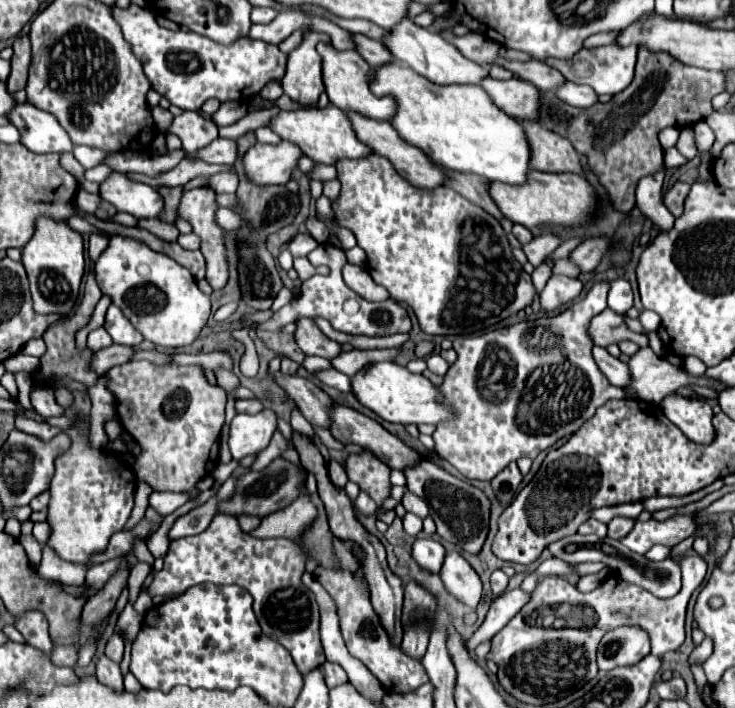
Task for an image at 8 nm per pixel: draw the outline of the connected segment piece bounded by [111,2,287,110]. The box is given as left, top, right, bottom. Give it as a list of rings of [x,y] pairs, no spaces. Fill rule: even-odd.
[[[133,2],[127,8],[117,8],[113,4],[111,12],[119,22],[131,52],[141,62],[153,90],[183,110],[199,110],[209,98],[217,98],[221,102],[249,98],[267,82],[281,80],[285,74],[287,54],[283,54],[279,46],[251,38],[241,38],[231,46],[223,46],[195,32],[173,32],[161,28],[149,10]]]

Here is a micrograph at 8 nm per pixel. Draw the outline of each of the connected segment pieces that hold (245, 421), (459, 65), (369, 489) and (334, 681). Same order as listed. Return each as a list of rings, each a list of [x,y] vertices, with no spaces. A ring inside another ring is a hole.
[[[261,410],[259,414],[237,414],[231,422],[229,448],[235,460],[249,454],[257,454],[267,448],[277,428],[277,416],[273,410]]]
[[[409,18],[395,24],[395,28],[391,28],[381,40],[387,44],[387,48],[391,48],[391,56],[395,56],[397,62],[407,64],[435,84],[479,84],[489,74],[485,68],[465,58],[451,42],[445,42],[439,34],[417,26]]]
[[[363,448],[361,454],[349,454],[345,460],[345,472],[351,482],[359,484],[363,492],[367,492],[377,508],[391,496],[391,468],[373,456],[369,448]]]
[[[325,662],[323,664],[323,674],[325,674],[325,684],[329,688],[335,688],[335,686],[341,686],[341,684],[347,682],[347,674],[345,674],[345,670],[339,664]]]

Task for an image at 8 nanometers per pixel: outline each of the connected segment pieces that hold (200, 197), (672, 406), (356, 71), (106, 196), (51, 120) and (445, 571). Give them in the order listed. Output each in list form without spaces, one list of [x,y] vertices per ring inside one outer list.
[[[209,186],[195,188],[195,190],[189,190],[189,192],[183,194],[181,204],[177,208],[177,218],[187,220],[193,226],[193,232],[201,238],[201,248],[199,250],[203,252],[205,262],[207,262],[207,276],[205,276],[205,280],[211,284],[213,290],[219,290],[226,285],[229,278],[229,271],[225,246],[223,246],[223,234],[225,232],[215,224],[215,210],[217,210],[215,192]]]
[[[679,394],[665,396],[659,404],[665,412],[665,416],[681,428],[685,436],[689,436],[697,444],[709,444],[715,438],[715,430],[711,424],[713,410],[711,406],[701,398],[687,398]]]
[[[319,42],[317,44],[317,52],[321,54],[321,64],[323,64],[323,82],[327,88],[327,96],[329,100],[341,108],[343,112],[347,110],[355,110],[367,118],[375,118],[375,120],[389,120],[395,114],[395,102],[391,96],[379,98],[369,90],[369,80],[371,80],[371,66],[357,54],[357,52],[337,52],[337,48],[333,48],[327,42]]]
[[[111,172],[99,186],[101,200],[113,204],[119,212],[135,218],[157,218],[163,210],[163,198],[155,188],[127,178],[127,174]]]
[[[29,102],[15,104],[15,108],[11,108],[11,114],[7,112],[7,118],[11,118],[11,124],[15,124],[15,128],[19,128],[21,144],[31,152],[47,154],[73,150],[73,142],[59,126],[55,116],[35,108]]]
[[[457,552],[447,554],[441,568],[441,580],[443,580],[445,590],[453,594],[459,602],[471,608],[477,606],[481,598],[481,580],[461,554]]]

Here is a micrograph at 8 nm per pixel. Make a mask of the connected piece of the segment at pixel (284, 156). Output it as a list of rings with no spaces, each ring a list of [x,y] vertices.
[[[289,142],[277,146],[255,144],[243,156],[243,170],[251,184],[255,186],[273,186],[287,184],[289,172],[297,168],[297,158],[303,152]]]

